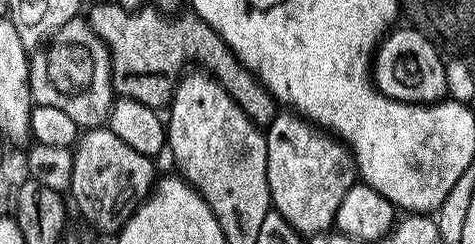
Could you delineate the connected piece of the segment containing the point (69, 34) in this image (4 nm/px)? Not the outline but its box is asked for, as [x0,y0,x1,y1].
[28,17,115,128]

